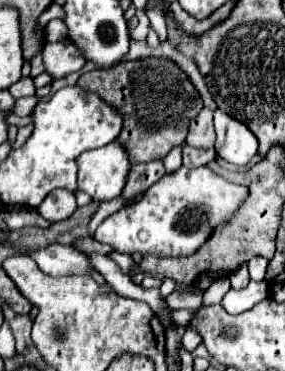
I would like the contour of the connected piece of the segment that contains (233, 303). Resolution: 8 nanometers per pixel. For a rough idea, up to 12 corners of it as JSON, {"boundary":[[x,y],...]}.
{"boundary":[[250,281],[230,289],[222,305],[228,313],[242,313],[266,299],[266,283]]}

